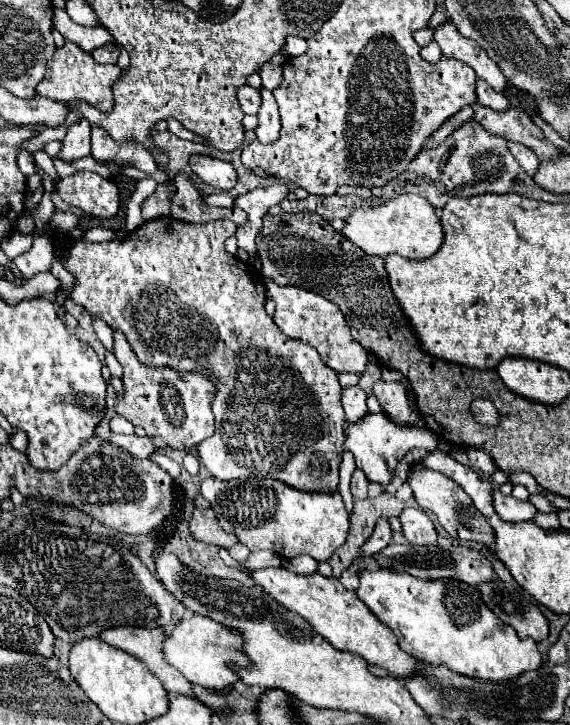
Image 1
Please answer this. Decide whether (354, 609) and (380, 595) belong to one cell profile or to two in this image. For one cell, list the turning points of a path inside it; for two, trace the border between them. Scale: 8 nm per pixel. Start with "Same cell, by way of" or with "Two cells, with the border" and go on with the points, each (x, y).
Two cells, with the border (356, 591), (357, 596), (366, 604), (366, 607), (396, 634), (399, 646), (406, 653), (409, 653), (421, 662)

